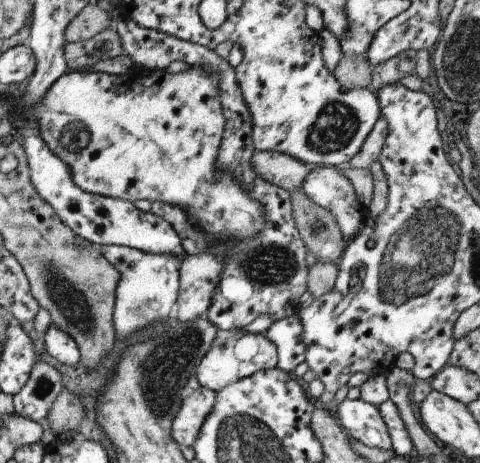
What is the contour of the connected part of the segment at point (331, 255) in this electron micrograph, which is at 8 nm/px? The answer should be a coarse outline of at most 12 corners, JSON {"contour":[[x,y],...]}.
{"contour":[[303,189],[291,193],[307,250],[337,263],[346,249],[334,215]]}

